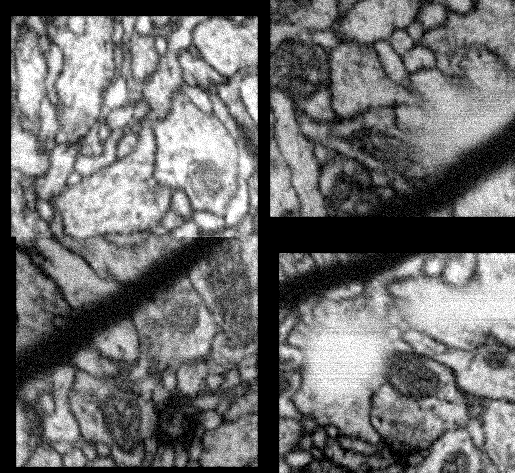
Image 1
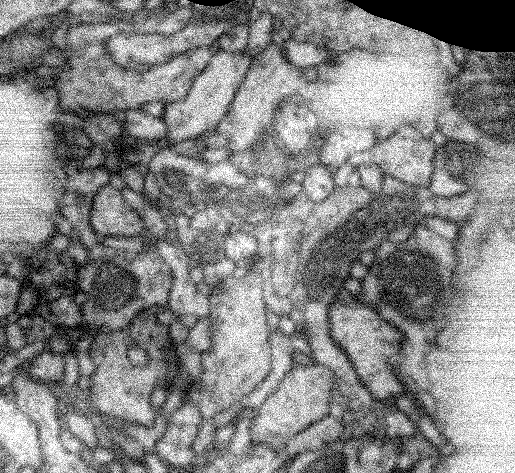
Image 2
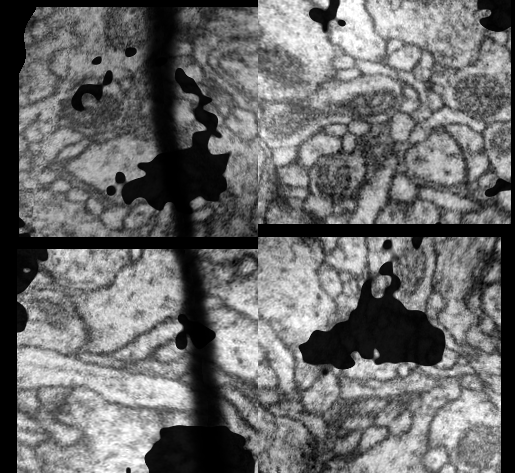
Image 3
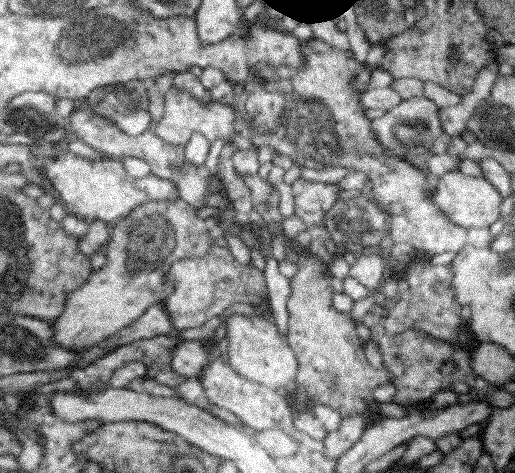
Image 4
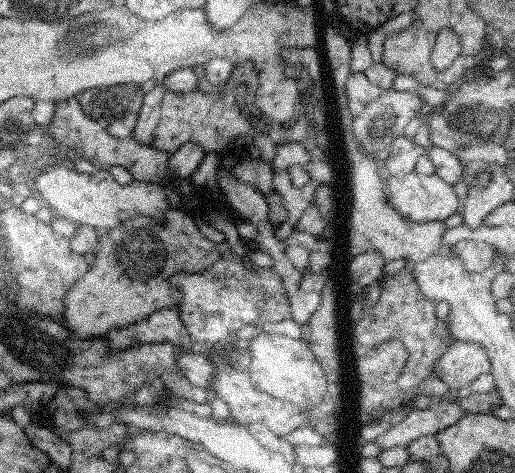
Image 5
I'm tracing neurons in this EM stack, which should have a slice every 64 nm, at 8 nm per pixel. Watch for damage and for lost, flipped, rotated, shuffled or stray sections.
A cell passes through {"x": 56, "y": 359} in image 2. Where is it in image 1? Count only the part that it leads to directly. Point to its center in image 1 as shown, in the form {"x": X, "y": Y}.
{"x": 145, "y": 58}

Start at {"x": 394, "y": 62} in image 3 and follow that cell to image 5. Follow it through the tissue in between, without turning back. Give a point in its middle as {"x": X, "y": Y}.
{"x": 383, "y": 77}

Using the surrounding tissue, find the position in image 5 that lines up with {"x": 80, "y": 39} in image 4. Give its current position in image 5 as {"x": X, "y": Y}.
{"x": 75, "y": 40}

